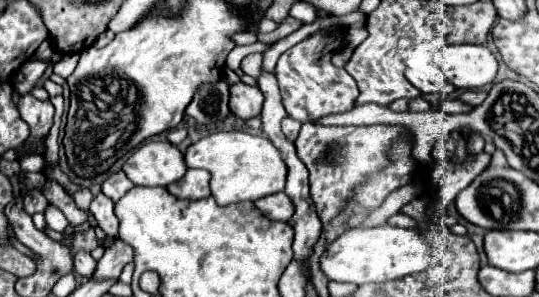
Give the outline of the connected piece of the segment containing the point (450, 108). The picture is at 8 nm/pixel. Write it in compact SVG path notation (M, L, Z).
M444 100L438 110L446 112L446 114L460 114L460 112L470 112L472 108L470 106L462 106L462 102L458 102L458 100Z

